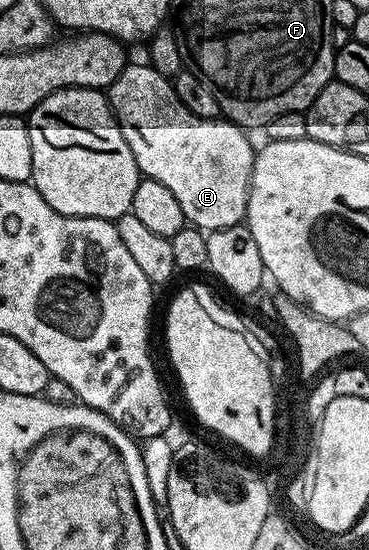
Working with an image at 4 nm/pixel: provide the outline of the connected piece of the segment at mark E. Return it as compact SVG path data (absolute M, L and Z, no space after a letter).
M146 62L127 63L110 85L108 99L124 134L124 142L128 142L128 150L132 150L136 158L139 173L145 179L160 182L160 186L172 190L176 202L180 202L180 210L184 210L187 221L193 227L211 233L245 221L256 155L255 145L250 145L250 140L246 137L249 136L247 129L225 118L196 118L196 114L192 114L184 106L184 102L176 98L173 83Z

